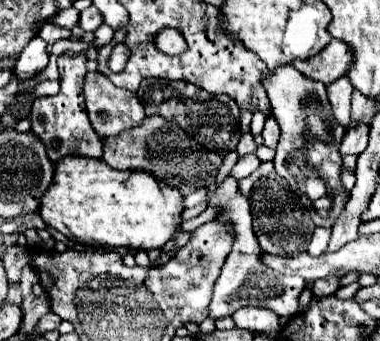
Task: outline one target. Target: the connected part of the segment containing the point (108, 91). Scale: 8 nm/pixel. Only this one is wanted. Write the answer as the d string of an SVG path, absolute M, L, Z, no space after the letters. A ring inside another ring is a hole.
M99 71L85 75L85 105L87 105L87 115L89 115L89 121L91 121L91 127L95 129L95 133L101 139L115 137L115 135L127 131L127 129L133 129L133 127L141 125L143 119L145 119L145 111L143 111L143 107L137 99L137 95L127 91L127 89L115 87Z

